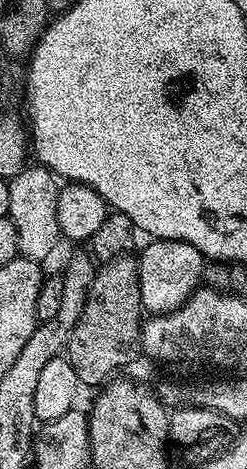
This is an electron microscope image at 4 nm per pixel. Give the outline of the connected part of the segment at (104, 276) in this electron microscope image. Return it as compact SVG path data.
M125 255L105 261L94 275L86 307L74 327L66 346L66 356L74 367L81 386L105 384L123 365L128 365L141 352L140 330L145 307L140 290L140 262L135 256Z

